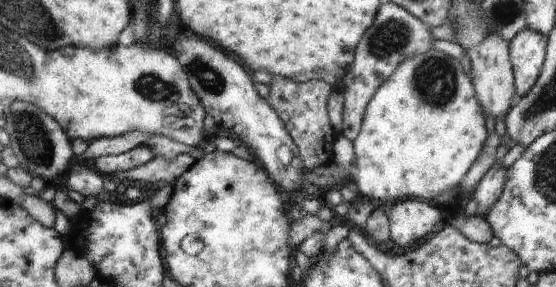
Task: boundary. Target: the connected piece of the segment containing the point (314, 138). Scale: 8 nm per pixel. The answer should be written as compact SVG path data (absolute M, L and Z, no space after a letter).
M274 75L268 86L270 94L267 101L284 123L284 128L292 137L294 144L299 148L305 168L314 172L320 166L327 166L332 162L333 141L337 135L328 119L327 106L332 87L324 81L294 82L279 75Z

